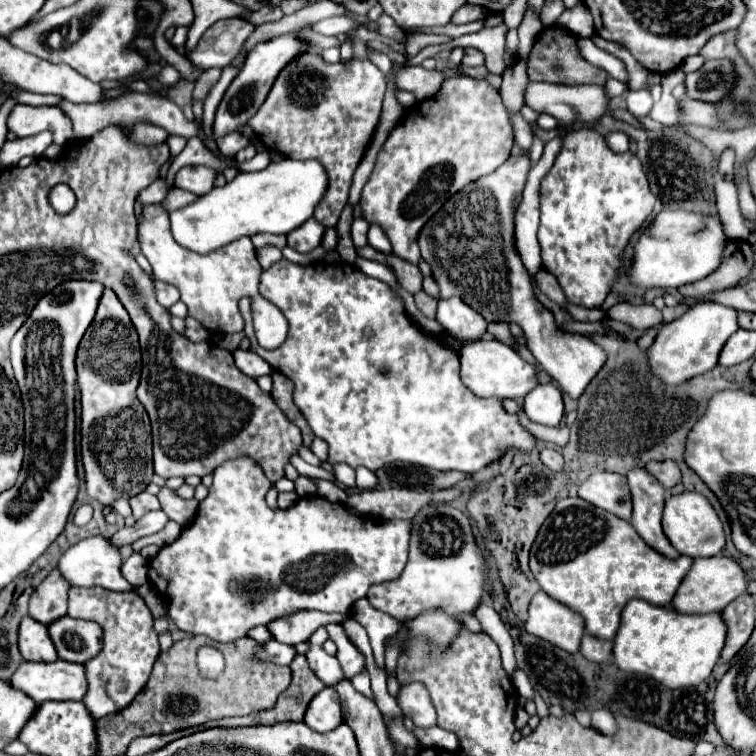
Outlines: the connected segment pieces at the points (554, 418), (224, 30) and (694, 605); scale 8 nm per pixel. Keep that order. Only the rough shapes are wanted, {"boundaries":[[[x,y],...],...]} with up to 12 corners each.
{"boundaries":[[[539,384],[523,410],[531,422],[559,426],[563,400],[555,384]],[[243,18],[217,20],[189,60],[225,68],[255,32]],[[727,556],[695,558],[671,606],[721,612],[747,590]]]}

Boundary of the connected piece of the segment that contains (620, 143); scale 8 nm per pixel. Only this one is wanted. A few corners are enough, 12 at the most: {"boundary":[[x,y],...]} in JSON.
{"boundary":[[609,132],[607,146],[613,152],[627,152],[629,138],[623,132]]}

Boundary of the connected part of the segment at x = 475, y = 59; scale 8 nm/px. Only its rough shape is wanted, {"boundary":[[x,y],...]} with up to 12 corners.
{"boundary":[[465,48],[461,64],[483,66],[485,58],[479,50]]}

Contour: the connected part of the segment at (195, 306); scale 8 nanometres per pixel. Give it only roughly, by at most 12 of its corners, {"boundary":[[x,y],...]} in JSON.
{"boundary":[[143,206],[137,232],[155,280],[179,288],[213,334],[243,330],[237,304],[263,272],[251,238],[211,254],[171,238]]}

